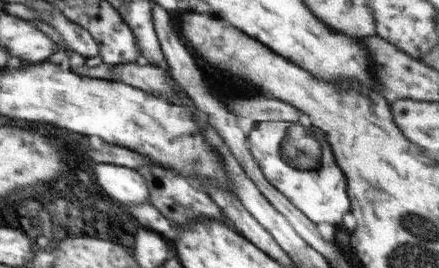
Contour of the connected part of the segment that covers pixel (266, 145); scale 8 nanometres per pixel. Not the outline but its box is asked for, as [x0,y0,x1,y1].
[248,121,352,229]

